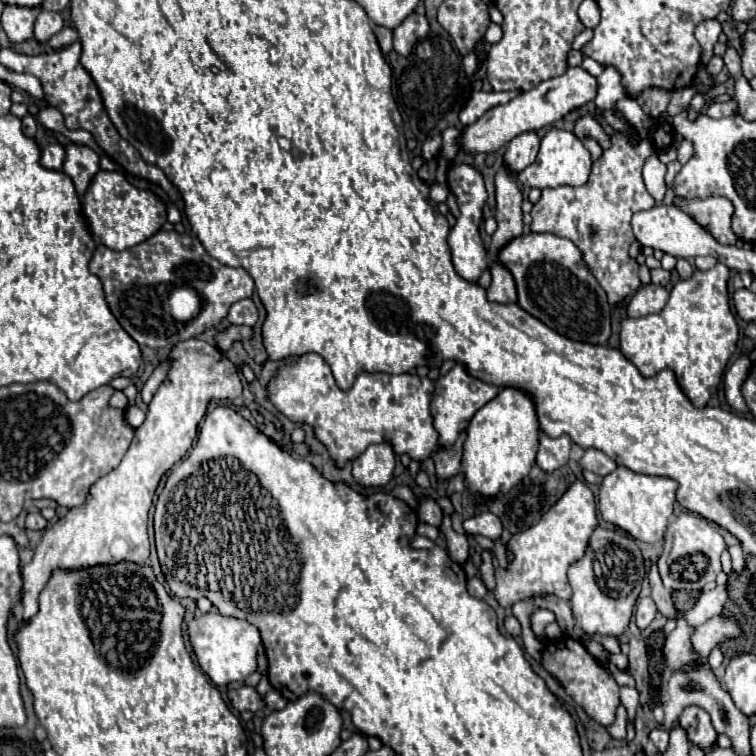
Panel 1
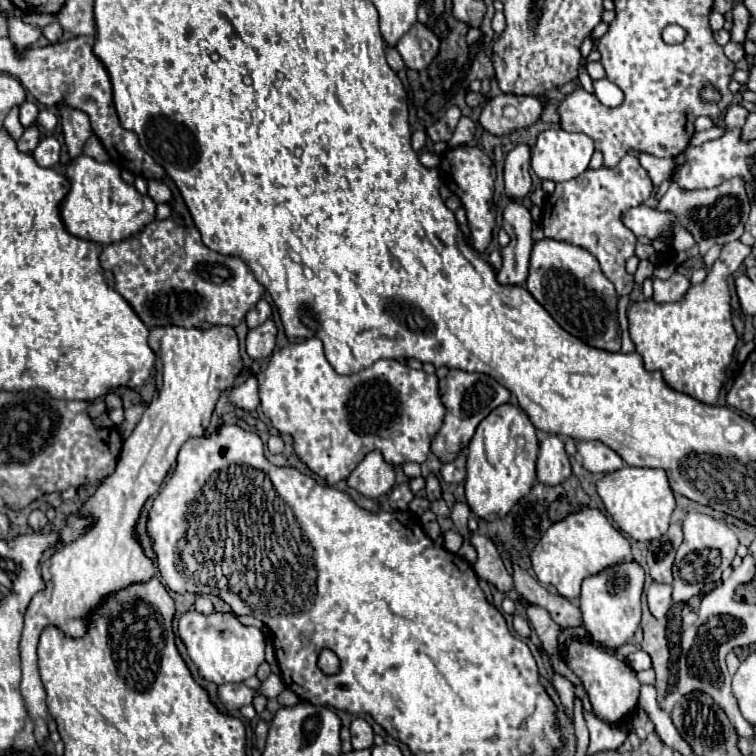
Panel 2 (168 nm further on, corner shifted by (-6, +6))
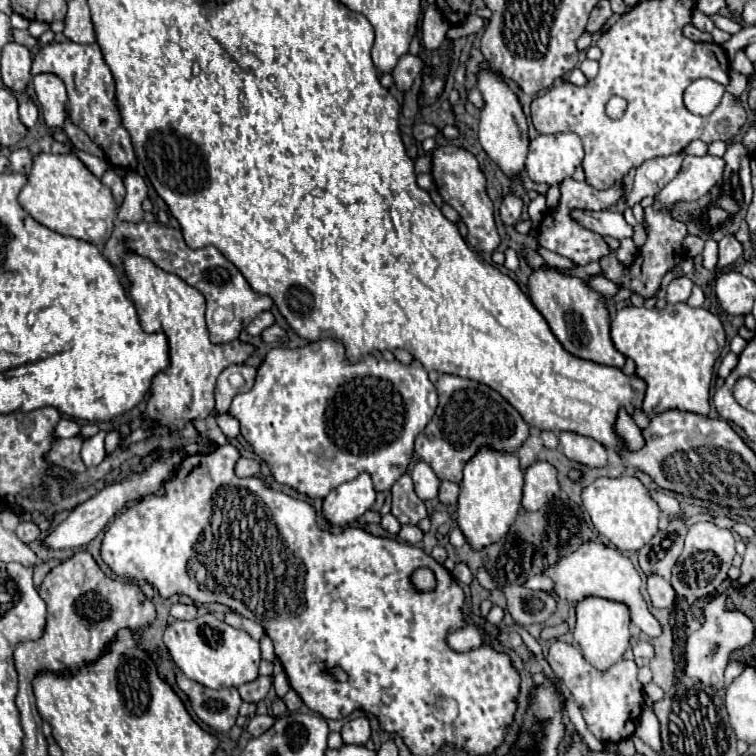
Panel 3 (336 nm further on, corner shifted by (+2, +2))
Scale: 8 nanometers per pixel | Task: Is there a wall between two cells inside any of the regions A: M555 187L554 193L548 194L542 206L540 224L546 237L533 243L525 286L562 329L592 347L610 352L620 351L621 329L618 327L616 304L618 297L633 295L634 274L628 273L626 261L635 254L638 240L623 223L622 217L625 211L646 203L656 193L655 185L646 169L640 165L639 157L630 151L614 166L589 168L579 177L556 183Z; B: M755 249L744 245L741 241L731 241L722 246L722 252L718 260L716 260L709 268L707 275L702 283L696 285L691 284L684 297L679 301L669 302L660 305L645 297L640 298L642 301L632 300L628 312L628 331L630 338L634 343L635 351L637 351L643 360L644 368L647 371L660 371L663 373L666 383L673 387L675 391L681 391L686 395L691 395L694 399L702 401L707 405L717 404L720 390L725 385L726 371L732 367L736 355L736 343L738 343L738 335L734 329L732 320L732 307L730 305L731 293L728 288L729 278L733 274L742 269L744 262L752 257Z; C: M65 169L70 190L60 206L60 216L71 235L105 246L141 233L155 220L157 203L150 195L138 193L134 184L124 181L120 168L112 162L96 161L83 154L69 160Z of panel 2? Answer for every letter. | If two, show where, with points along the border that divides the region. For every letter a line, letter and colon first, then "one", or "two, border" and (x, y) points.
A: two, border (546, 237), (583, 246), (595, 258), (619, 296)
B: one
C: one

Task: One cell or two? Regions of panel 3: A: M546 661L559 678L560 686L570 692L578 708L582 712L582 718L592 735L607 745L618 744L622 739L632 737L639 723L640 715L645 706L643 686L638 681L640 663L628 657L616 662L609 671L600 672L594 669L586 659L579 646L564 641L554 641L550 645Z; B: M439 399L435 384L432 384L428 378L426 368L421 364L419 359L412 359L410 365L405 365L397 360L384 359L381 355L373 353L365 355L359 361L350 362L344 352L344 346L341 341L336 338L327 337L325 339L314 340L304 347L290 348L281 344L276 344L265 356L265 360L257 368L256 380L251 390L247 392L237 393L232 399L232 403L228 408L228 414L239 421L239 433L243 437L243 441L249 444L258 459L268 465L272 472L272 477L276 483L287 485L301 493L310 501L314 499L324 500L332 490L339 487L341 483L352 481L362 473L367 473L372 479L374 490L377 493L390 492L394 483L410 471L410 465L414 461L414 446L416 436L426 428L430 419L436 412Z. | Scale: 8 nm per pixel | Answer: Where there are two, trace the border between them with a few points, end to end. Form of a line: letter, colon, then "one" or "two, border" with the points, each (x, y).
A: one
B: one

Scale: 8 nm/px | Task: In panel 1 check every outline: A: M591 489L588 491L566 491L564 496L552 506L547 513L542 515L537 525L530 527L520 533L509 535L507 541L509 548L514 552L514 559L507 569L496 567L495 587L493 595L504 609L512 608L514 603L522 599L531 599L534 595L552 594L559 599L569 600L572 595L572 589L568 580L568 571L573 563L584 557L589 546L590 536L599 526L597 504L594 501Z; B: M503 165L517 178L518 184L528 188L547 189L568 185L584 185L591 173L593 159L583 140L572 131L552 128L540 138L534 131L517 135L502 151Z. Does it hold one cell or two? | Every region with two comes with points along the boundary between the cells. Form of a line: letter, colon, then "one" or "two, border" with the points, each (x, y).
A: one
B: two, border (541, 138), (538, 144), (537, 155), (517, 176)

